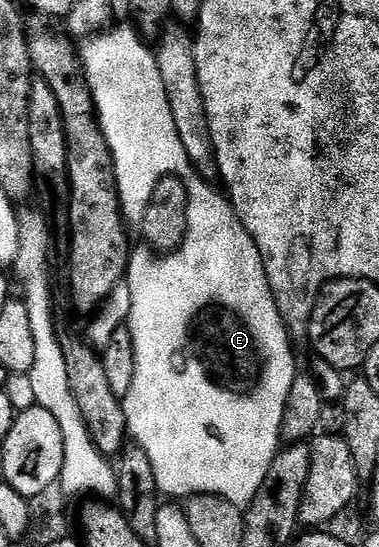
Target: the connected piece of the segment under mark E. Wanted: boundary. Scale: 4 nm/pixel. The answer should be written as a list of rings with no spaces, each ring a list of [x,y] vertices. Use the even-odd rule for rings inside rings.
[[[111,27],[109,30],[91,35],[85,41],[87,44],[83,48],[81,45],[82,75],[90,91],[90,97],[94,100],[98,129],[102,132],[106,147],[110,151],[110,159],[114,165],[114,187],[118,193],[119,201],[123,205],[138,204],[137,206],[144,206],[152,198],[152,190],[158,185],[159,180],[163,180],[166,176],[177,176],[186,185],[186,233],[181,246],[174,252],[163,255],[161,258],[149,251],[146,251],[147,253],[138,252],[135,256],[133,253],[126,265],[124,283],[130,291],[128,331],[130,342],[134,347],[132,386],[122,400],[122,412],[126,415],[126,430],[129,439],[148,456],[156,486],[163,497],[222,496],[233,504],[249,506],[257,498],[260,486],[268,475],[268,466],[272,466],[274,456],[280,450],[284,406],[288,402],[288,390],[292,390],[292,382],[296,375],[294,348],[290,345],[292,337],[285,322],[280,318],[280,310],[272,298],[272,290],[268,286],[268,278],[256,242],[250,237],[244,225],[238,221],[238,216],[234,213],[234,207],[230,205],[229,199],[221,191],[218,193],[210,185],[209,179],[196,174],[188,154],[176,134],[176,122],[172,122],[172,110],[168,106],[168,94],[164,94],[164,82],[160,78],[155,49],[151,45],[150,48],[146,45],[149,43],[143,39],[137,27],[129,27]]]

